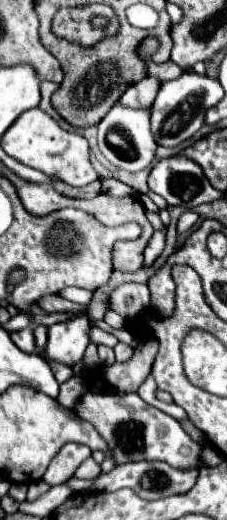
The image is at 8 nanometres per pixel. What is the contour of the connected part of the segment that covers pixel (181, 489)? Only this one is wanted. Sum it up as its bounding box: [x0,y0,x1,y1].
[88,461,198,499]

